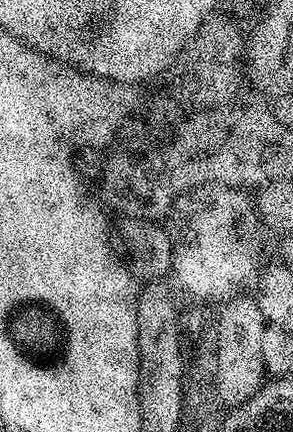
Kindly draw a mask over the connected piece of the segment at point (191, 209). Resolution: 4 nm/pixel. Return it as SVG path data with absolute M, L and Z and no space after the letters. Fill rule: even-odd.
M205 185L192 189L190 192L183 193L174 202L166 223L166 227L171 235L173 276L175 277L176 275L183 287L196 296L193 298L208 303L223 303L248 291L247 288L255 281L262 265L262 235L264 235L264 228L263 222L257 215L255 200L245 190L231 188L228 185Z

